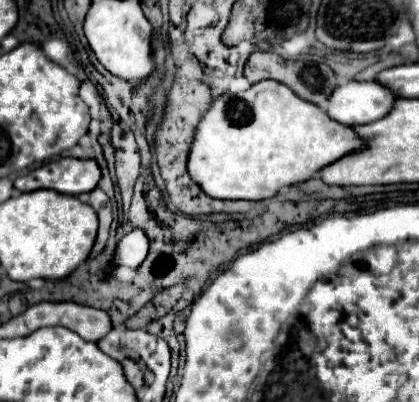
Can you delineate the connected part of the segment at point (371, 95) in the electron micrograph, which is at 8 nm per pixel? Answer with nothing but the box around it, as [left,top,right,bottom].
[326,81,394,127]

